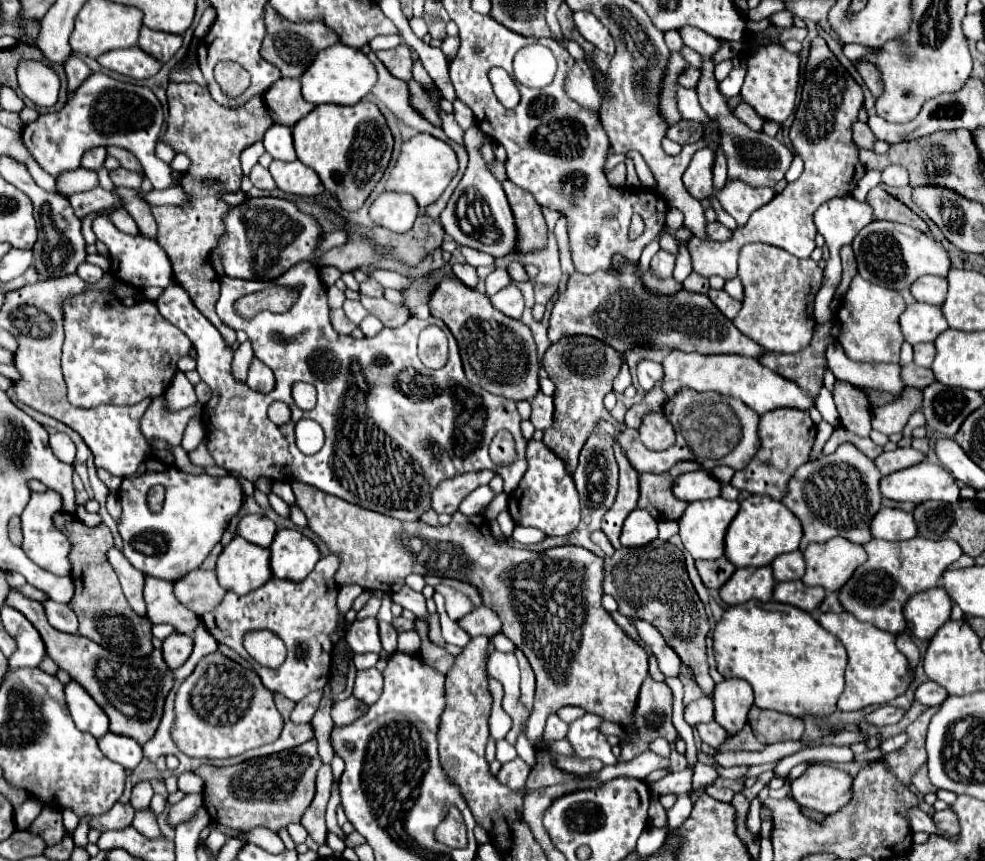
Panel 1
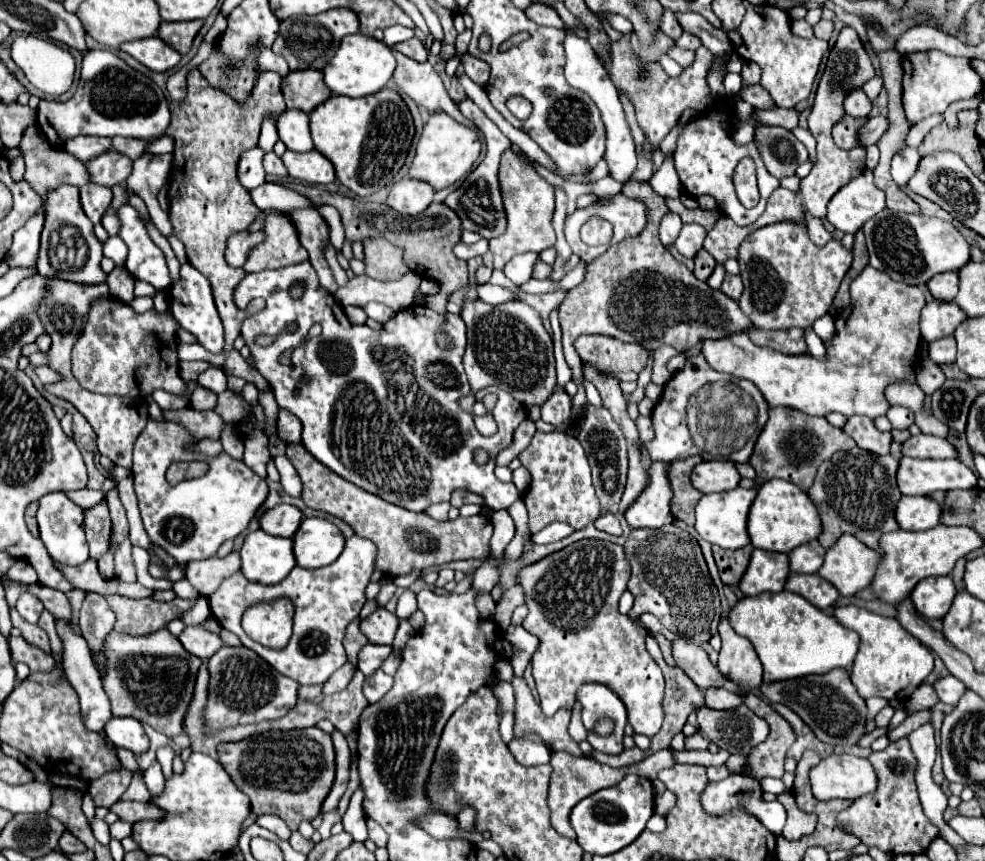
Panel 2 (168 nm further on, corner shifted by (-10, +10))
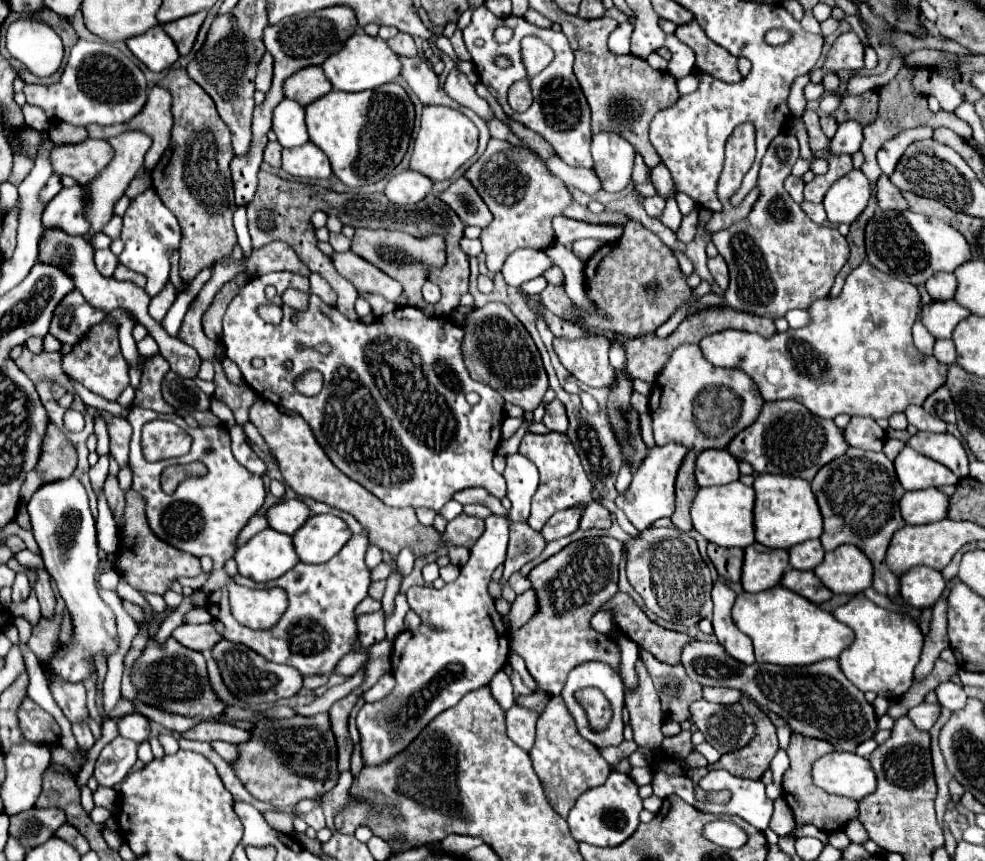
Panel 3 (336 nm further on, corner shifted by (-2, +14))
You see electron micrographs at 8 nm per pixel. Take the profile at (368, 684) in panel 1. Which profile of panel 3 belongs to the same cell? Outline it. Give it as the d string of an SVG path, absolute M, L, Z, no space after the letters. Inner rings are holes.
M385 674L385 676L379 678L379 682L377 682L371 690L367 690L367 692L363 694L363 698L365 698L365 702L379 702L379 700L383 700L387 694L391 694L393 688L395 688L395 678L393 678L393 674Z

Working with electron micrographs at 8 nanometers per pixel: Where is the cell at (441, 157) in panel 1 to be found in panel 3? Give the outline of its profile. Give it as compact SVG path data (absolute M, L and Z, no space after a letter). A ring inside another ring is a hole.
M425 106L421 116L421 128L413 146L411 170L429 176L433 182L449 180L477 152L477 144L479 130L465 114L447 106Z

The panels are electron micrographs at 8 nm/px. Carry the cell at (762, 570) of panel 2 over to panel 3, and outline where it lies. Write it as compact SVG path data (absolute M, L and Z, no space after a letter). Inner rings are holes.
M759 542L745 548L745 564L741 584L747 592L763 592L779 584L789 566L787 550L771 550Z

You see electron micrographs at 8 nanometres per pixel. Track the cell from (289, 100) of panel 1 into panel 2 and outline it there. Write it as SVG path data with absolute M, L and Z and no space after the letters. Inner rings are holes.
M319 70L289 72L281 82L281 92L287 108L295 106L319 106L331 96L331 90L323 84Z

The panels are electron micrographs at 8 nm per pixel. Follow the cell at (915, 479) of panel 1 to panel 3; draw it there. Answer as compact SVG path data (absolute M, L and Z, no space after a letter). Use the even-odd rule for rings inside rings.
M905 446L895 458L895 470L905 490L939 488L943 484L957 484L957 476L943 464Z

